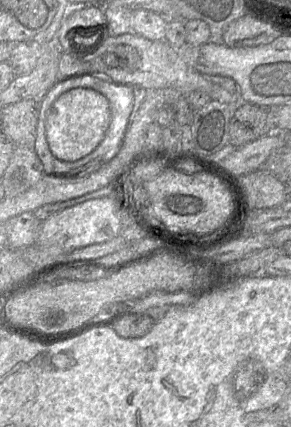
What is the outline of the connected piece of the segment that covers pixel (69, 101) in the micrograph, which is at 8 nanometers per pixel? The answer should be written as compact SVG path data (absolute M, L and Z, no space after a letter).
M74 88L61 94L48 109L45 118L46 140L54 157L74 162L98 147L109 124L110 107L106 97L93 89Z

